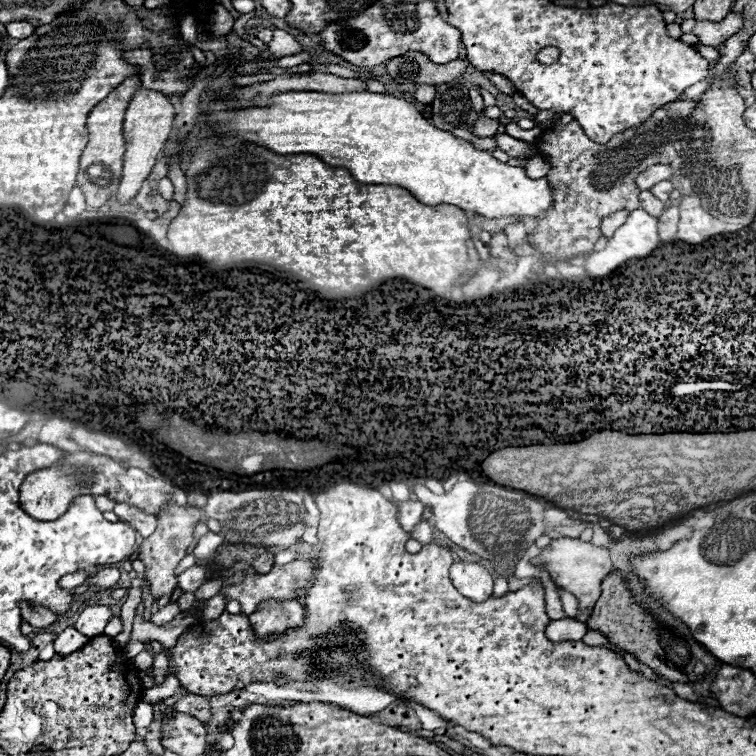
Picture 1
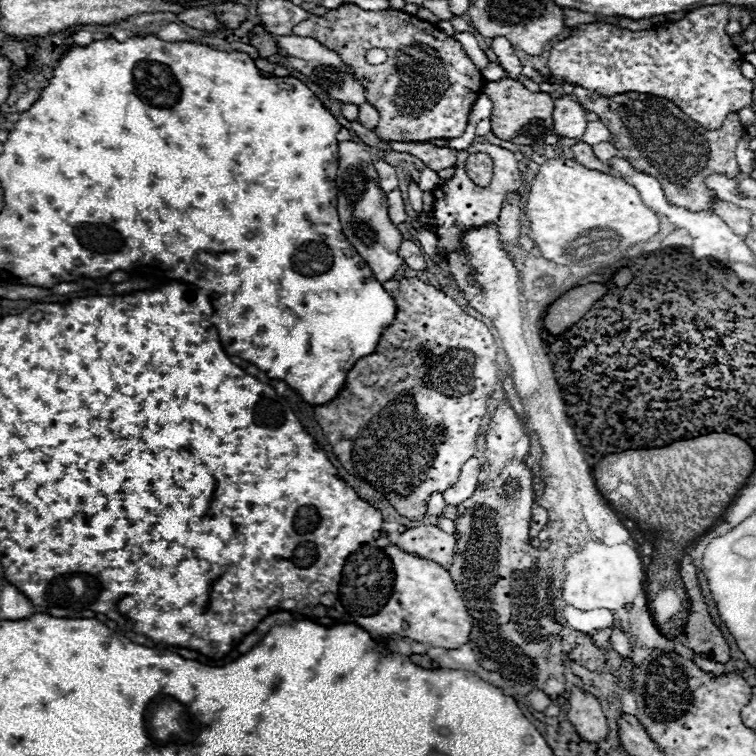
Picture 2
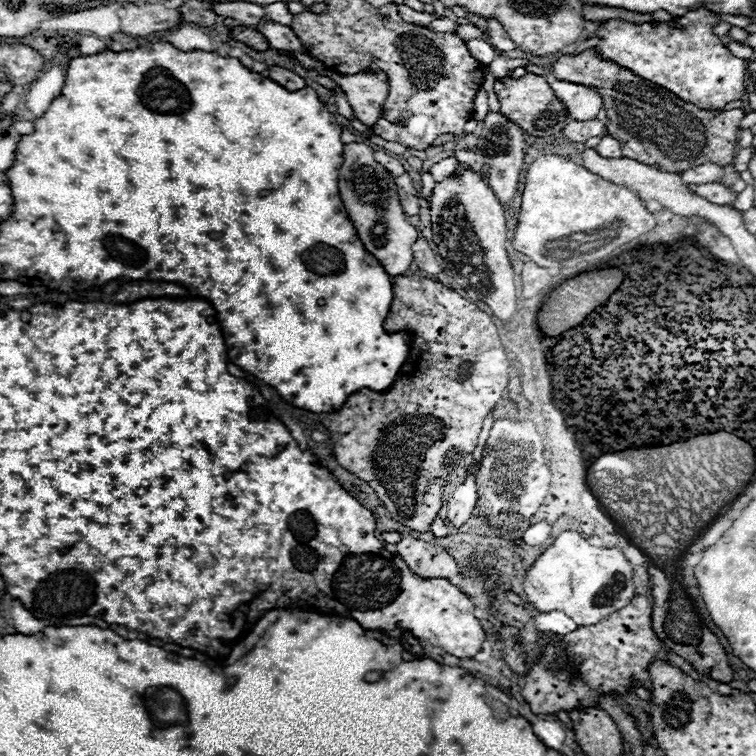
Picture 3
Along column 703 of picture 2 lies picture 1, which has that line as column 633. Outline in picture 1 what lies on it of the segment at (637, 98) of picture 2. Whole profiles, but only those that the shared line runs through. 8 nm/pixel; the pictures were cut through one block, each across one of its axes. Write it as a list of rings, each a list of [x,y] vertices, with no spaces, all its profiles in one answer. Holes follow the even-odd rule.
[[[698,100],[668,102],[660,106],[646,122],[616,134],[606,144],[592,142],[576,120],[566,126],[556,124],[542,132],[542,136],[536,140],[536,148],[552,164],[546,178],[554,192],[554,212],[548,212],[538,220],[538,226],[528,240],[544,254],[546,260],[564,260],[592,252],[596,240],[602,236],[600,224],[606,216],[618,210],[632,212],[640,206],[640,190],[636,186],[638,174],[648,166],[672,164],[678,158],[674,142],[678,140],[684,120],[696,106]]]

